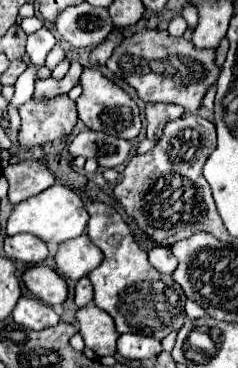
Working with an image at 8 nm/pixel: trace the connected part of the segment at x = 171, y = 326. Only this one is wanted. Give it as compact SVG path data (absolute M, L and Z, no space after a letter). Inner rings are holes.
M84 199L84 203L90 213L88 235L104 253L104 261L88 275L94 285L94 305L114 319L118 333L140 333L164 339L168 333L178 331L186 321L186 295L182 287L170 275L156 271L148 263L146 251L136 245L130 227L116 209L104 203L90 203L88 199Z

